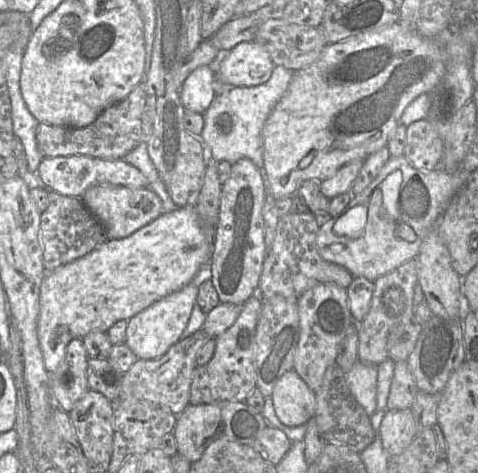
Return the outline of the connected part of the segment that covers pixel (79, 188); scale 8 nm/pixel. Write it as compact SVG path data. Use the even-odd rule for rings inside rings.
M87 155L44 157L37 169L37 177L47 190L78 198L81 198L87 188L98 183L148 188L145 175L124 159L102 159Z

